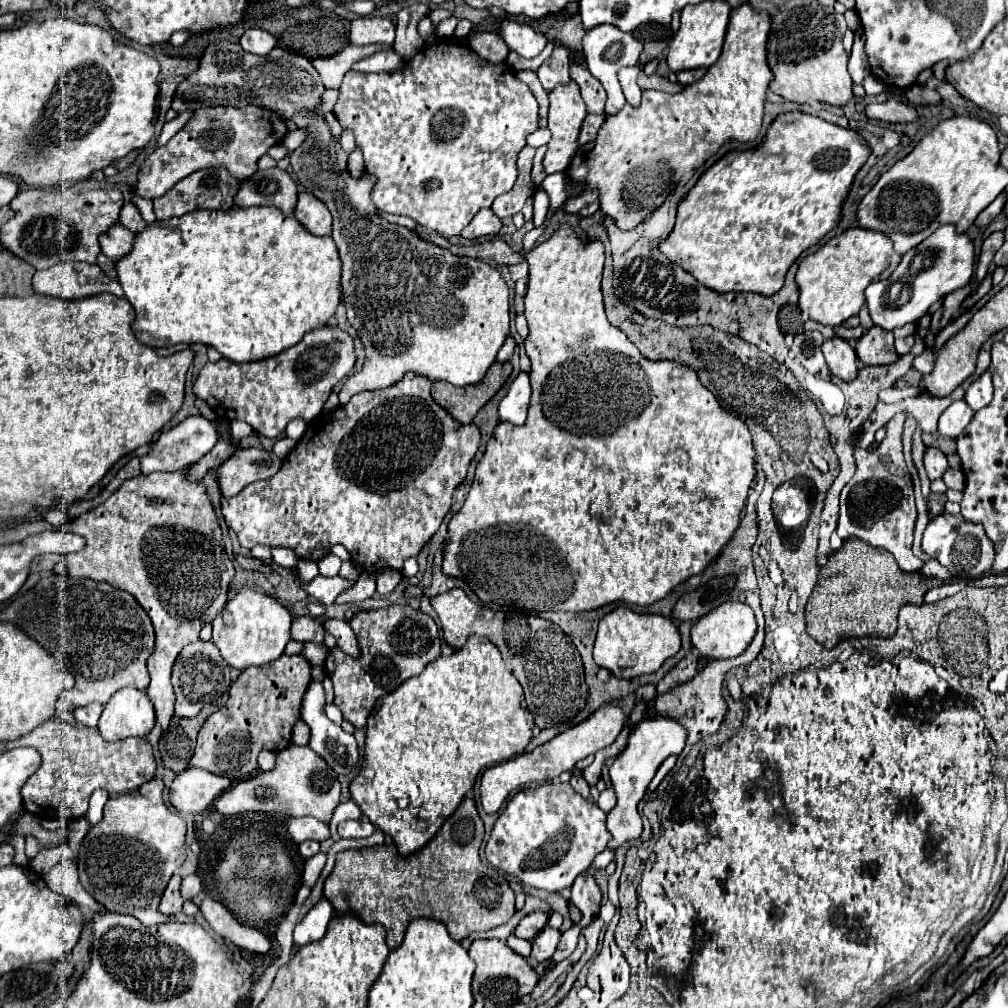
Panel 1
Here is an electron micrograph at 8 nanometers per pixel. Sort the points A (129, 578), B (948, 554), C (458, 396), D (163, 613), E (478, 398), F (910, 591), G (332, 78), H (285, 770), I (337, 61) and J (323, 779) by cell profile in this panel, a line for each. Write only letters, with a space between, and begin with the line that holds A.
A D
B
C E
F
G I
H J

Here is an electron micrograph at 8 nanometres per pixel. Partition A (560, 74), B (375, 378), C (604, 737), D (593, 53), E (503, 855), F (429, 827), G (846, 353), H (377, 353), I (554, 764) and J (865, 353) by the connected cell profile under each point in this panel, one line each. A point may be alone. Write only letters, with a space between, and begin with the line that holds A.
A
B H
C I
D
E
F
G
J

